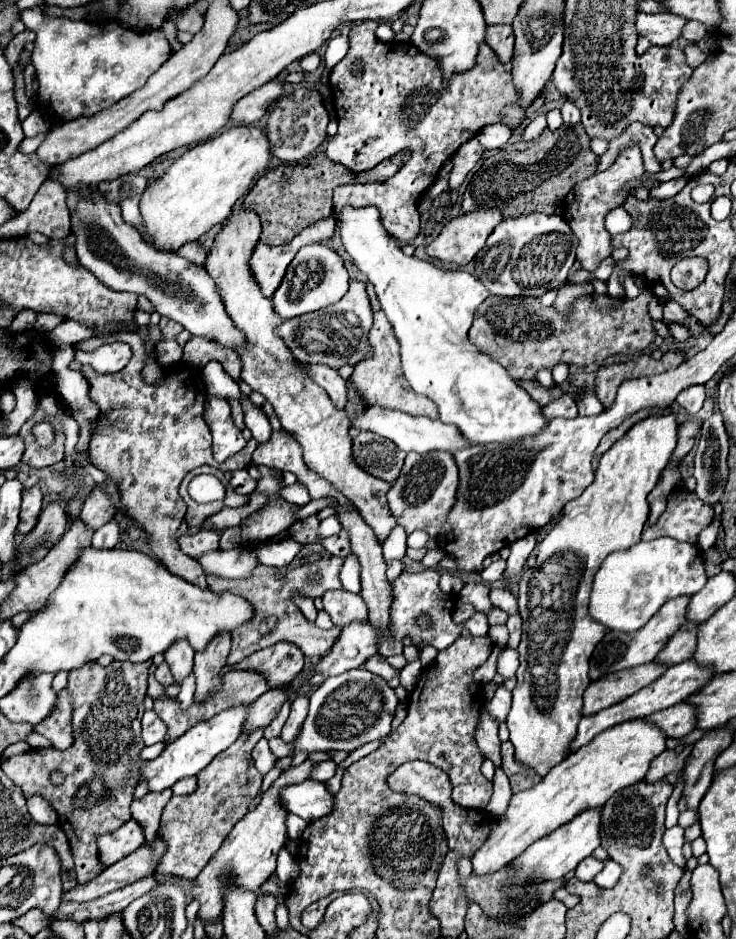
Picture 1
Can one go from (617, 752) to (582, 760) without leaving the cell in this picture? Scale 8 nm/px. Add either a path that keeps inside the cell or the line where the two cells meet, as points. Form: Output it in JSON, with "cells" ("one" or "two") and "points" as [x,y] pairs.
{"cells":"one","points":[[600,764]]}

